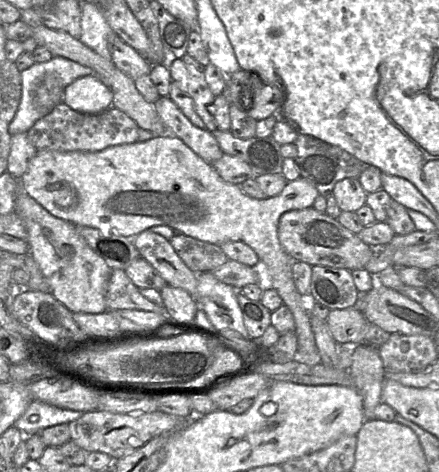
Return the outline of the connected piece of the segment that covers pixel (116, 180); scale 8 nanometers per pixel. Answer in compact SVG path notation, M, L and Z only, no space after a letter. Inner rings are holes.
M156 136L147 141L109 146L95 152L37 150L20 178L20 184L26 193L51 215L76 226L88 226L103 232L134 237L153 226L168 225L177 232L204 242L219 245L227 241L244 242L266 265L272 277L272 288L277 290L282 302L293 314L297 336L294 360L309 366L321 362L311 328L308 301L306 303L306 298L298 292L293 280L292 266L296 260L283 249L278 238L278 223L282 214L312 207L319 195L318 190L305 179L299 177L287 182L278 195L264 199L252 198L242 191L240 185L221 178L211 164L199 157L180 138Z

